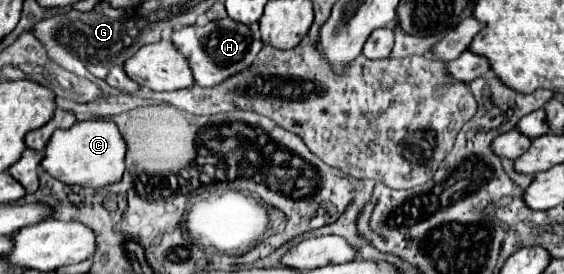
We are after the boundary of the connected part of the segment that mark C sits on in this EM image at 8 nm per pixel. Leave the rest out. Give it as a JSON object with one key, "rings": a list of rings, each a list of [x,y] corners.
{"rings":[[[89,119],[89,121],[77,121],[69,129],[55,131],[45,147],[41,167],[51,177],[67,185],[103,187],[123,177],[125,171],[123,159],[125,159],[125,141],[115,123],[109,119]]]}

